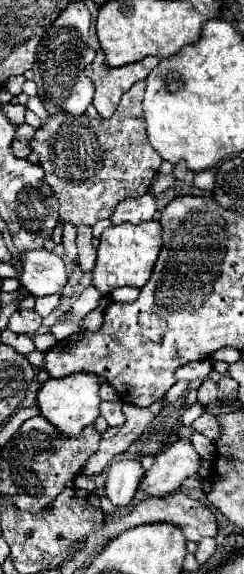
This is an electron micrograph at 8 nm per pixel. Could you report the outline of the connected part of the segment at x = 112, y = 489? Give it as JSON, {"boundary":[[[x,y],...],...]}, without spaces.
{"boundary":[[[116,459],[108,467],[108,479],[106,479],[106,497],[118,507],[130,505],[130,501],[136,495],[138,483],[144,475],[142,463],[138,459]]]}

